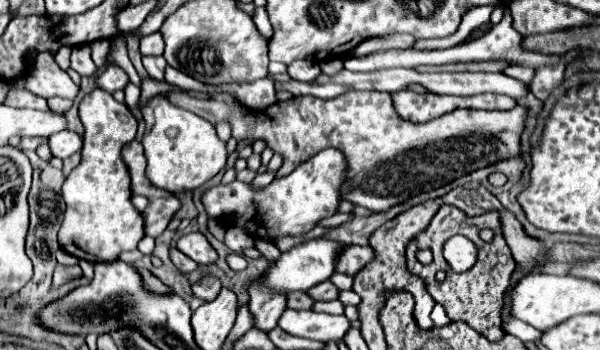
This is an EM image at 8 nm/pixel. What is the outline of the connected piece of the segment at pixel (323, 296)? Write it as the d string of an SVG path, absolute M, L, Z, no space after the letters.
M330 280L320 282L320 284L316 284L314 288L308 290L308 294L310 294L314 300L336 300L336 298L338 298L338 292L340 292L340 290L338 290Z

